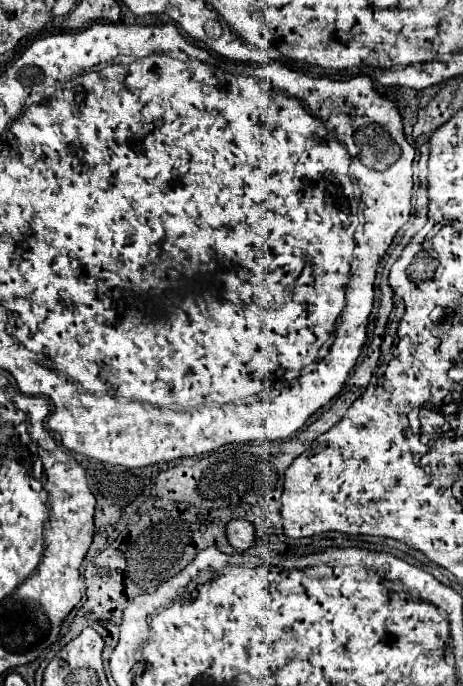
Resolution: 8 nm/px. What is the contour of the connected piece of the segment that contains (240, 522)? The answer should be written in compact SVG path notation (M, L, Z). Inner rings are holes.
M234 519L226 525L226 539L236 551L248 551L254 541L254 527L244 519Z

